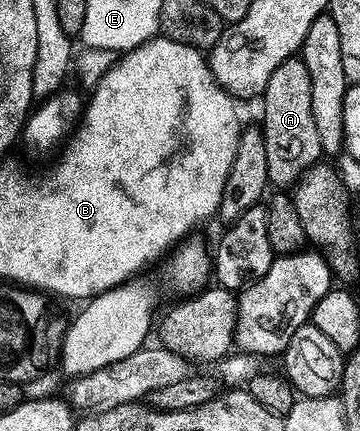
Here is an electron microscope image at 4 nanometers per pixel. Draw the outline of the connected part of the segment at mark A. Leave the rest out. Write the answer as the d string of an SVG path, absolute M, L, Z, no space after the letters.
M302 58L286 59L284 63L277 65L277 69L273 69L273 77L269 77L269 85L263 90L261 102L267 181L272 188L287 189L298 183L302 175L308 174L314 168L311 166L318 161L319 155L324 154L323 143L313 121L309 71L305 69Z

